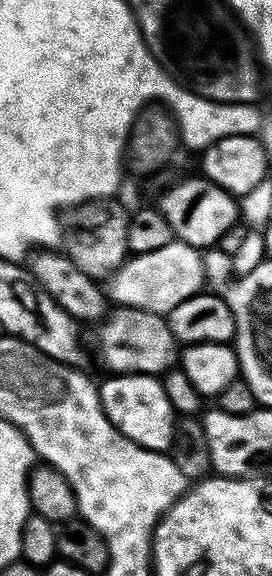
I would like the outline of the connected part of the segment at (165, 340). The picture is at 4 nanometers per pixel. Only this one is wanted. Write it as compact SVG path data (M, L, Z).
M116 307L111 310L110 319L105 320L102 327L104 327L104 361L112 368L109 370L160 375L177 364L178 340L159 313L152 313L149 309Z

